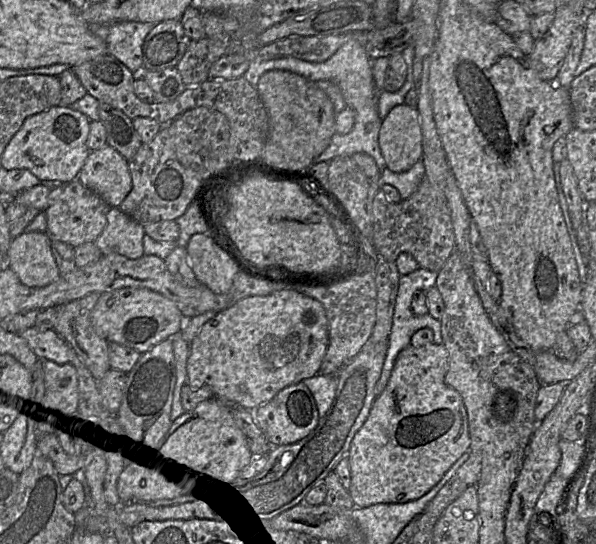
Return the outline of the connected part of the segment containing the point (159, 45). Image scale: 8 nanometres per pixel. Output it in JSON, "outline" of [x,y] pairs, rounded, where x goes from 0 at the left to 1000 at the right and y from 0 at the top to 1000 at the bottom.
{"outline":[[[280,37],[260,44],[238,83],[238,123],[250,132],[295,123],[319,75],[304,37]]]}

